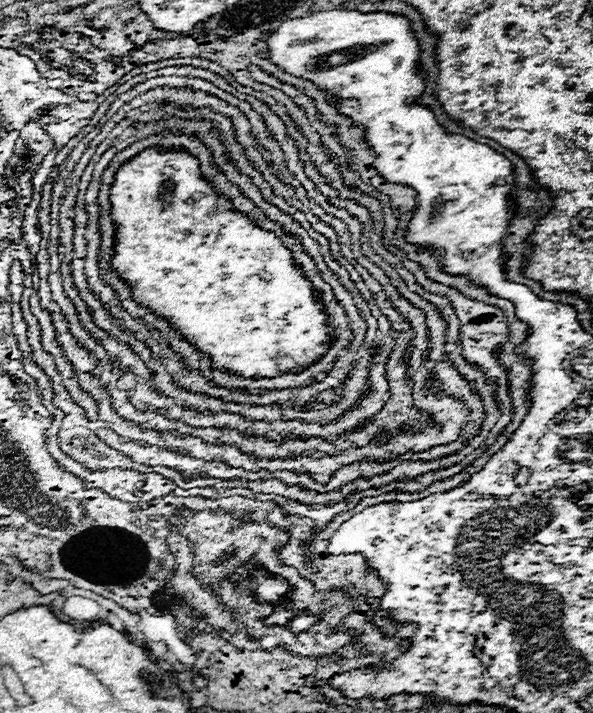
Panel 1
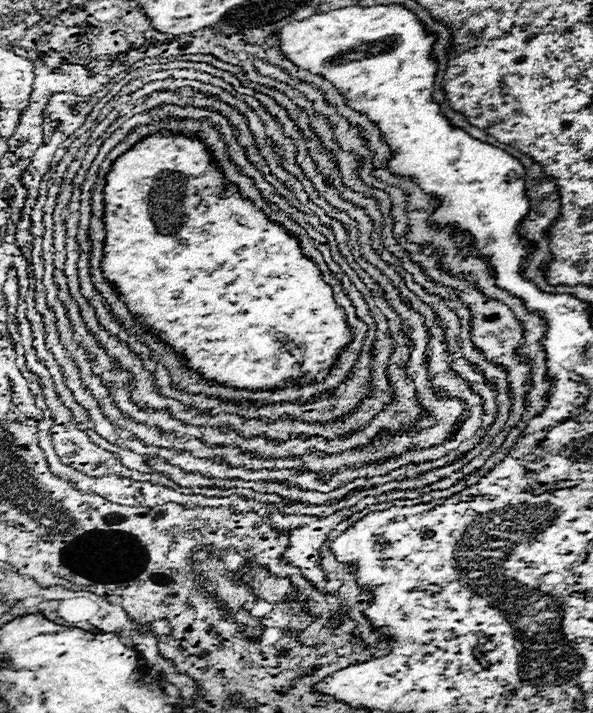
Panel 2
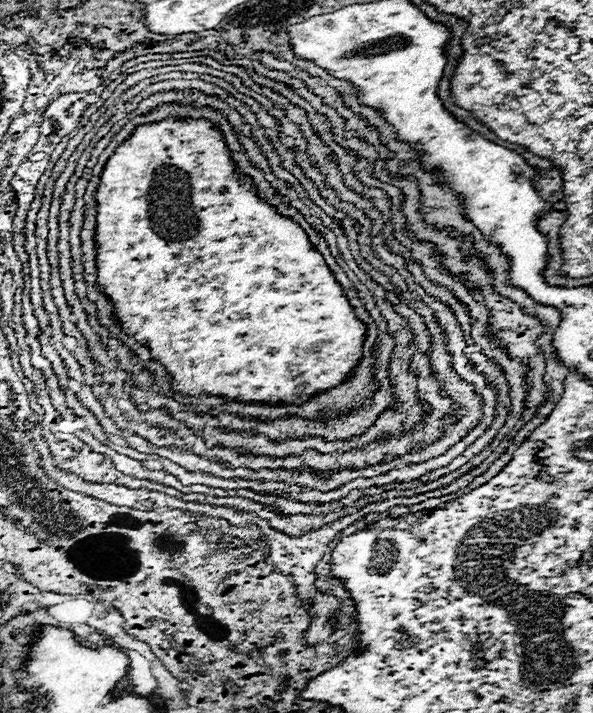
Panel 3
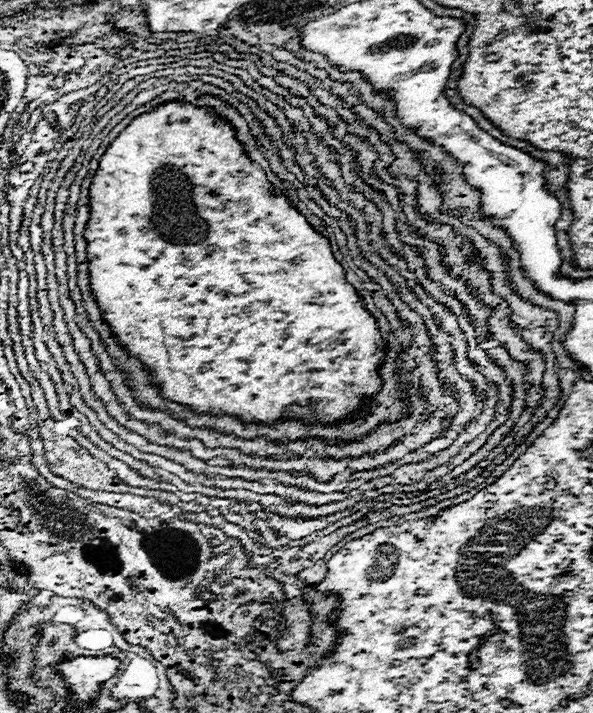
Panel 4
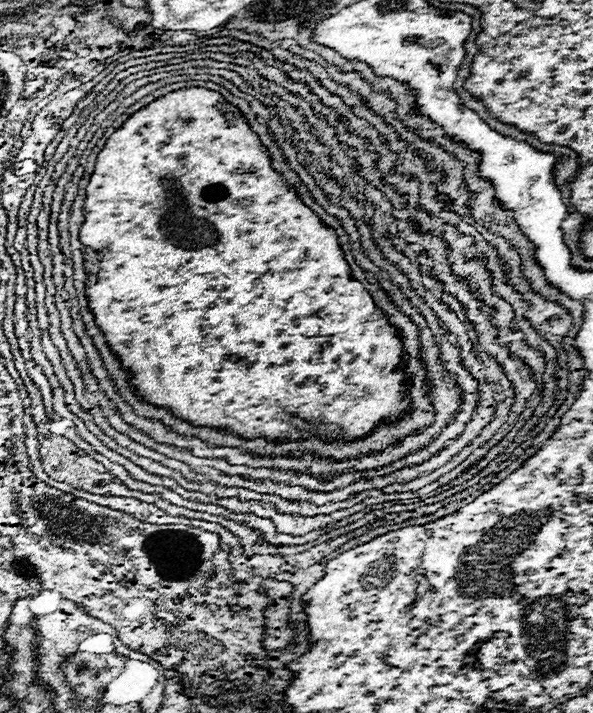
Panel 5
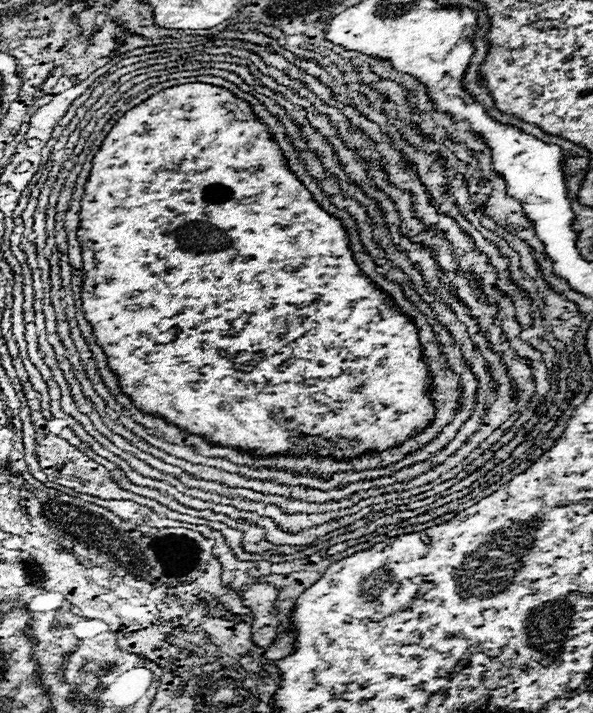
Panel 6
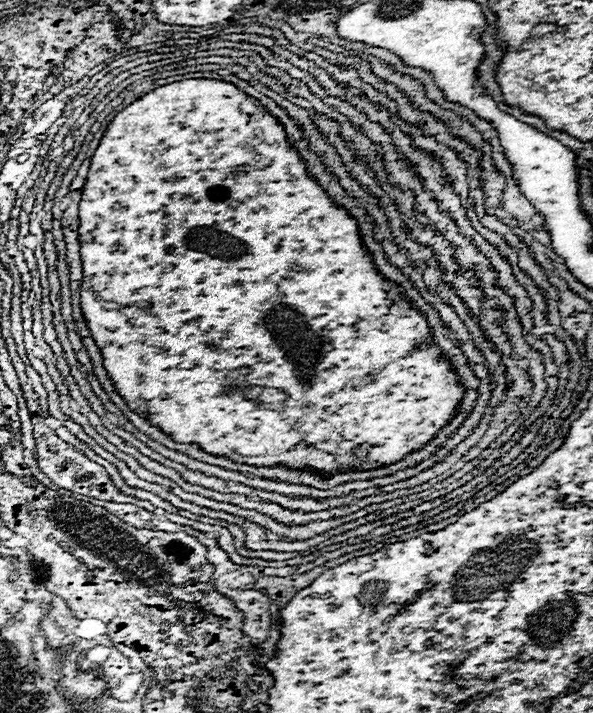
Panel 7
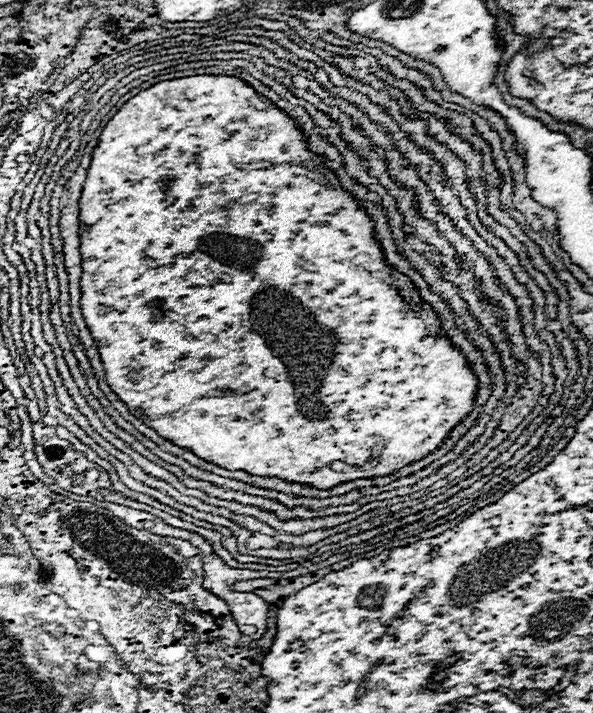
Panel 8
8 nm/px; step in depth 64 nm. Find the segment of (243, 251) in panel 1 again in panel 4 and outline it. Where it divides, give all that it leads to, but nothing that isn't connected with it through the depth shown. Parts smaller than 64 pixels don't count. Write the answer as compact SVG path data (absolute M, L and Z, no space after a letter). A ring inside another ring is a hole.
M176 102L164 104L158 110L138 116L108 146L90 186L90 222L86 226L86 242L92 270L92 292L96 302L100 302L100 310L104 310L104 318L108 318L108 324L116 330L118 342L154 372L154 384L160 386L162 396L168 400L188 404L194 412L236 414L246 422L272 422L284 414L300 416L306 422L324 420L322 414L326 414L326 420L330 422L348 416L382 386L378 368L384 360L384 350L376 346L380 340L376 320L370 316L356 290L346 284L344 270L332 258L328 240L316 234L306 218L286 204L284 196L272 194L264 172L248 160L242 146L234 140L232 128L204 108Z

